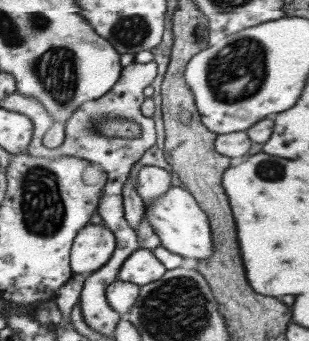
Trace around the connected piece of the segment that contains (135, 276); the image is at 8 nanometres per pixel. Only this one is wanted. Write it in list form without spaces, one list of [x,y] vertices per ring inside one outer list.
[[[139,248],[123,262],[118,279],[142,287],[159,280],[165,271],[165,265],[153,255],[153,251]]]

